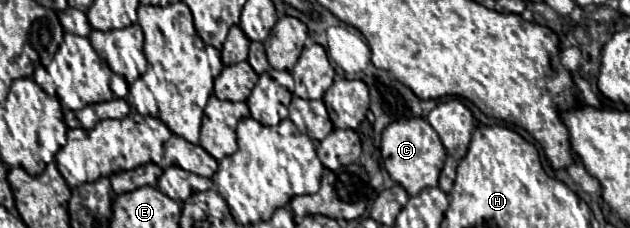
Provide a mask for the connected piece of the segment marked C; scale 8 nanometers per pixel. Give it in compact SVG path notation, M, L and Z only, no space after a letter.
M406 119L390 123L382 133L382 159L390 177L400 183L408 195L418 195L424 187L438 187L438 177L446 159L446 149L438 133L424 119Z

